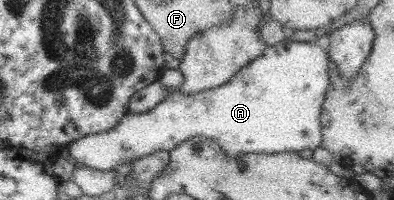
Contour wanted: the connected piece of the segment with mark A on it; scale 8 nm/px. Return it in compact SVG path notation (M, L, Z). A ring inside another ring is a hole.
M288 37L282 42L266 47L265 53L247 63L226 83L204 91L183 94L182 90L167 94L166 100L143 113L127 113L116 127L98 134L90 134L66 145L66 152L80 165L100 171L130 167L135 159L162 151L169 153L183 141L200 135L215 139L229 161L245 153L299 152L302 149L321 147L320 117L330 80L329 53L316 43L300 43Z

